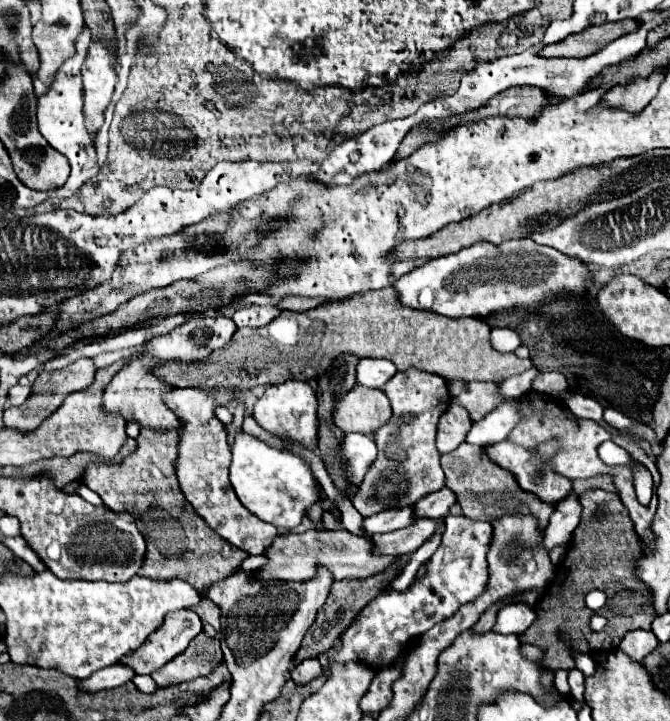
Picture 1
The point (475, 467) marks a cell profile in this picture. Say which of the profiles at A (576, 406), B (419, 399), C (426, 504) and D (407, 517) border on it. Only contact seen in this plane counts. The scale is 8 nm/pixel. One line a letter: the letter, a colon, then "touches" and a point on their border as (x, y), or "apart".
A: apart
B: touches (442, 470)
C: touches (452, 492)
D: apart

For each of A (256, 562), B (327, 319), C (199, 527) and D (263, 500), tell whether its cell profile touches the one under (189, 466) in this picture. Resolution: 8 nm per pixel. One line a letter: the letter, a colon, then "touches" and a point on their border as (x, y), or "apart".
A: touches (257, 554)
B: touches (212, 388)
C: touches (194, 508)
D: touches (240, 500)

